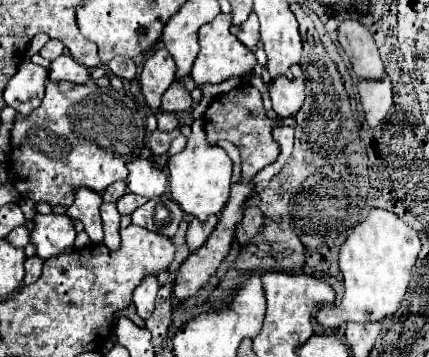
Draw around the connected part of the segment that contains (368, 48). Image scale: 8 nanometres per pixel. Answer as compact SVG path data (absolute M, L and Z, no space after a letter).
M342 21L338 27L338 41L350 57L352 69L360 79L384 79L386 71L380 61L372 33L358 21Z

